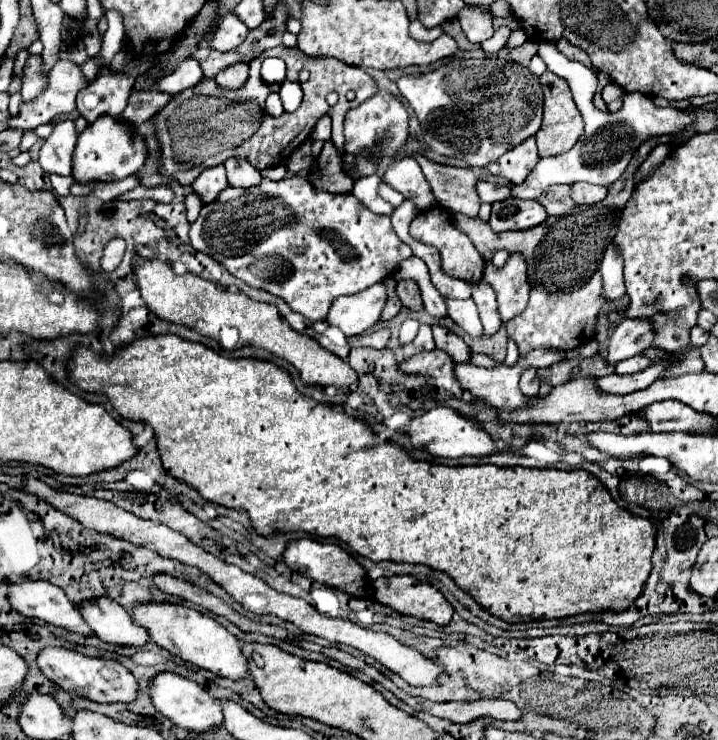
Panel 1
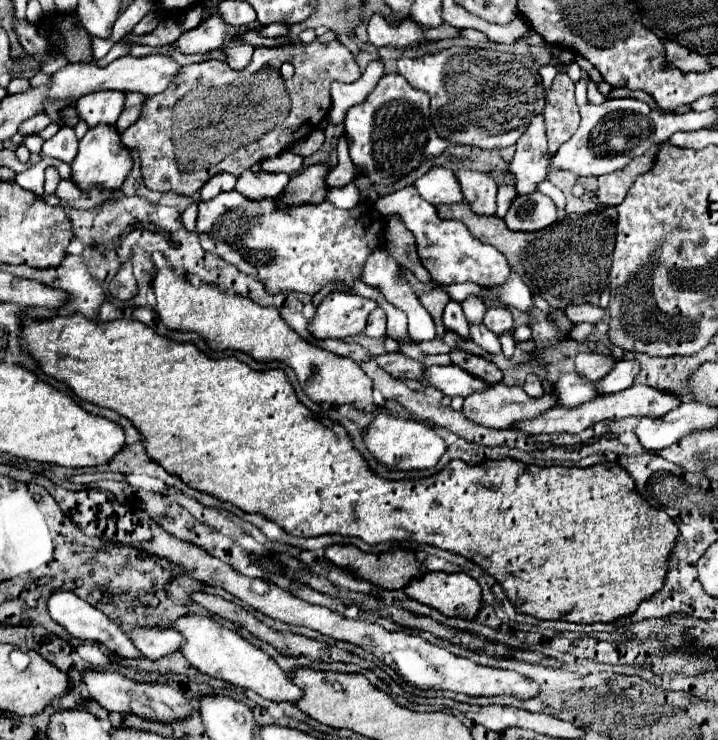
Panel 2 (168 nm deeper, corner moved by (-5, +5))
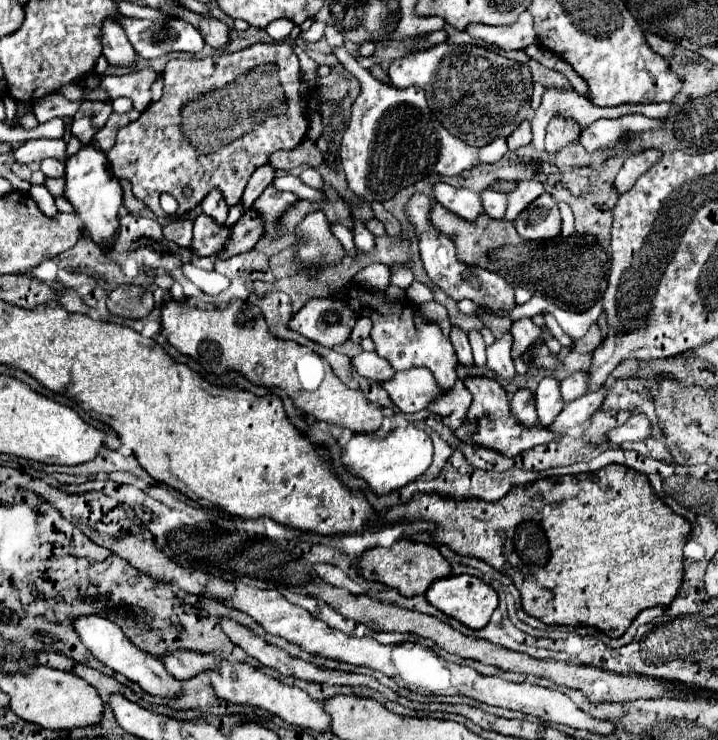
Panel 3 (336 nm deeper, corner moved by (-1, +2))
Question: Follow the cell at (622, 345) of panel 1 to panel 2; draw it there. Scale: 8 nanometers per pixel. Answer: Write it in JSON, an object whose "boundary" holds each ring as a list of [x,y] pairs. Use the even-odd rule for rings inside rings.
{"boundary":[[[582,352],[574,358],[574,364],[576,364],[576,374],[590,380],[590,382],[598,382],[600,378],[604,378],[612,366],[614,366],[616,358],[612,356],[602,356],[602,354],[596,354],[596,352]]]}

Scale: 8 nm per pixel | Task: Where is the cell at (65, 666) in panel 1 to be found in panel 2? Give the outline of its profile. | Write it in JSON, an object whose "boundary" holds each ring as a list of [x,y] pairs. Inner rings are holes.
{"boundary":[[[88,670],[84,672],[84,684],[88,686],[92,698],[106,708],[108,712],[122,712],[122,714],[136,714],[146,720],[154,722],[164,722],[164,724],[174,724],[186,720],[192,712],[196,712],[194,704],[178,690],[170,686],[160,686],[160,684],[142,684],[134,682],[130,678],[124,678],[118,672],[94,672]]]}

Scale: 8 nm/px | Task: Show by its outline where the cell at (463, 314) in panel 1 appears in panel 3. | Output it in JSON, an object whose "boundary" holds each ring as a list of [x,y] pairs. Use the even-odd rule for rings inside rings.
{"boundary":[[[504,335],[504,339],[498,339],[494,345],[486,347],[486,365],[488,369],[492,369],[494,373],[506,377],[506,379],[514,379],[516,371],[512,367],[512,335]]]}

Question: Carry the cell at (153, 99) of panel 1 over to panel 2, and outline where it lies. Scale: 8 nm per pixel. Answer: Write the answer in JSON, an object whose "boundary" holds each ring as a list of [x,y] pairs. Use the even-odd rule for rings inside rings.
{"boundary":[[[134,92],[126,94],[126,104],[124,104],[122,116],[116,122],[116,130],[118,132],[124,132],[128,126],[132,126],[138,120],[140,110],[142,110],[142,102],[144,102],[142,94],[134,94]]]}

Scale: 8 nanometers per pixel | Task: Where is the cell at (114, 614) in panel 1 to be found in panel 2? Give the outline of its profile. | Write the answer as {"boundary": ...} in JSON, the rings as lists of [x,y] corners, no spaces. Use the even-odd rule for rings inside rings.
{"boundary":[[[138,628],[128,632],[136,648],[150,660],[160,660],[168,654],[180,652],[184,640],[180,632],[172,628]]]}

